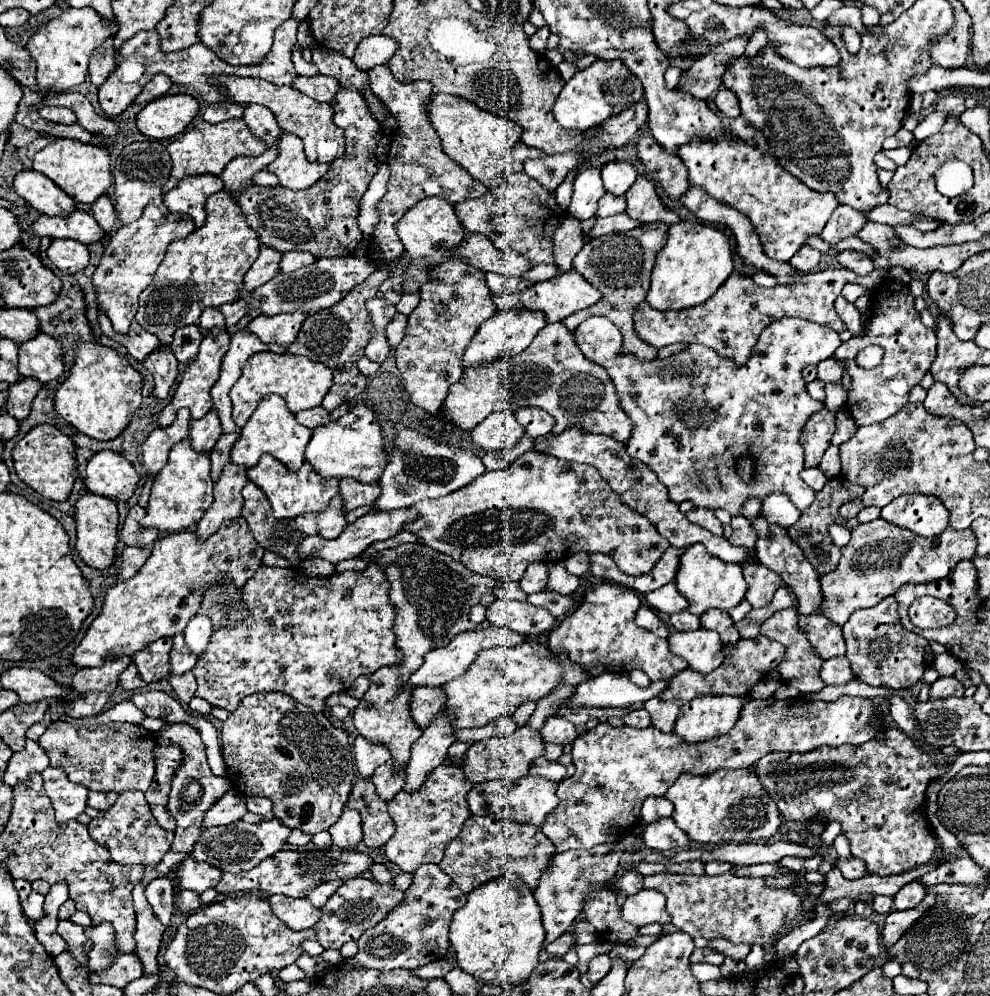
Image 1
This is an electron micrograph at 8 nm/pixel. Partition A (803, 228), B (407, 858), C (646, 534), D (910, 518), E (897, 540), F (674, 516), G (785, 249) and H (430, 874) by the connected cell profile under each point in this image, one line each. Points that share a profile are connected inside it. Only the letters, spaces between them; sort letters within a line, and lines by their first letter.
A G
B
C
D
E
F
H

